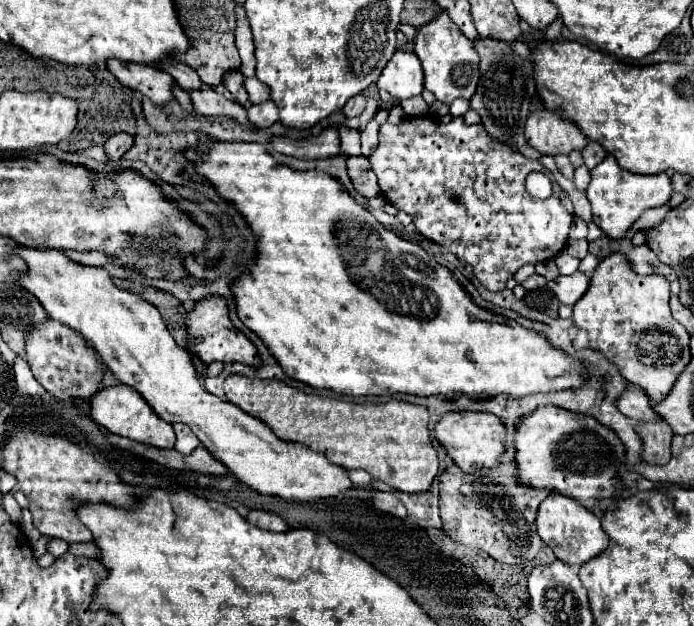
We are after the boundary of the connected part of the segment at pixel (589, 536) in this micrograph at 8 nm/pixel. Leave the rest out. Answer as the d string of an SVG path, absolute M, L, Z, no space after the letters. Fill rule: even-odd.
M555 492L541 502L535 526L539 538L555 552L555 556L573 568L579 568L593 556L601 554L609 542L607 534L601 528L601 520L593 512L585 510L579 502L573 502L573 498L565 498Z

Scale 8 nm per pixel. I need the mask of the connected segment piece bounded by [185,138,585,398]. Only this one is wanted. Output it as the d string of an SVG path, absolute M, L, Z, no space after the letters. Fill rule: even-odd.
M207 138L205 142L185 148L185 158L195 164L195 172L203 176L223 200L235 204L237 212L245 218L245 222L257 236L257 256L251 262L251 272L245 272L241 278L237 278L231 284L231 292L235 298L239 320L263 340L263 344L277 358L277 362L281 364L283 372L289 378L309 384L313 388L325 388L325 390L333 390L337 394L347 394L347 396L391 396L391 394L405 392L405 394L415 394L415 396L441 394L445 398L453 398L453 394L457 392L467 394L467 396L473 396L473 394L475 396L481 396L481 394L485 396L497 396L497 394L529 396L537 392L569 390L585 382L583 364L569 358L565 352L553 348L541 334L527 330L523 326L507 326L507 324L479 320L473 312L475 304L471 302L471 296L459 286L453 274L445 266L437 264L435 258L429 256L419 244L401 240L397 234L383 228L383 224L377 222L377 218L369 210L365 210L361 204L357 204L349 196L349 192L337 178L325 172L315 172L315 170L299 172L285 164L279 164L273 160L271 154L267 154L267 148L263 144L219 142L219 140Z

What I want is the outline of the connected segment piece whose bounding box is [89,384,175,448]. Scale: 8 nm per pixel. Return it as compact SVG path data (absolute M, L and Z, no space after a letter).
M117 384L117 386L109 386L109 388L99 390L97 394L93 394L89 398L89 408L91 408L91 418L97 424L105 426L111 434L125 436L135 442L151 444L155 448L171 448L175 442L175 434L173 434L171 424L167 424L157 414L153 414L153 410L141 398L141 394L137 394L133 388L129 388L125 384Z

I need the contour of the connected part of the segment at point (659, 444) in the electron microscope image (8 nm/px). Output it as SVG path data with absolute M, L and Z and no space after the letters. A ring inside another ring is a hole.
M661 420L637 422L635 430L643 440L641 458L645 462L649 462L649 464L669 462L669 442L673 438L673 432L669 430L667 422L661 422Z

